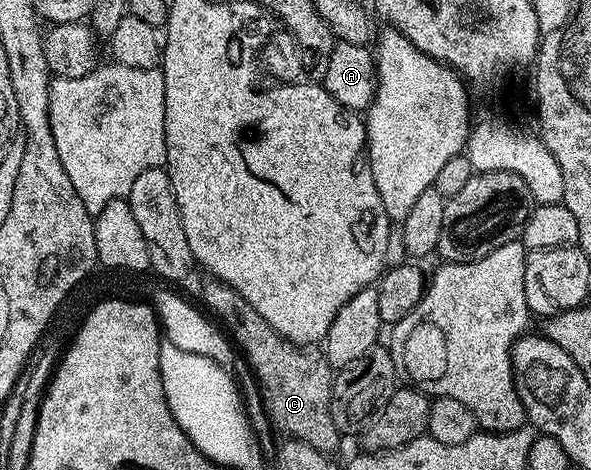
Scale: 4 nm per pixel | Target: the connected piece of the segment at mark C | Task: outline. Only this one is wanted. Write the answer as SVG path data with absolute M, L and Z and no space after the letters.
M208 279L204 285L204 305L203 308L217 322L222 323L223 328L230 334L235 348L241 354L244 352L244 357L248 360L253 375L256 376L256 385L260 388L260 401L264 404L269 419L291 440L301 441L318 451L331 454L332 448L342 440L342 434L336 429L331 418L330 401L334 369L329 365L323 352L316 347L295 345L287 337L278 335L278 331L274 331L274 327L270 327L270 323L266 323L266 319L262 319L262 315L258 315L258 311L254 311L250 303L246 303L246 299L242 299L242 295L238 295L234 287L230 287L224 281Z

